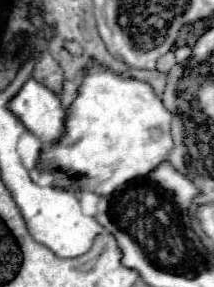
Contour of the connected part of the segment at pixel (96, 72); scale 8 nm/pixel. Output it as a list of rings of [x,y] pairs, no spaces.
[[[91,58],[83,68],[77,96],[67,108],[61,138],[39,150],[35,168],[53,174],[53,188],[107,196],[125,182],[149,174],[171,148],[171,114],[153,88],[135,78],[121,78]]]

